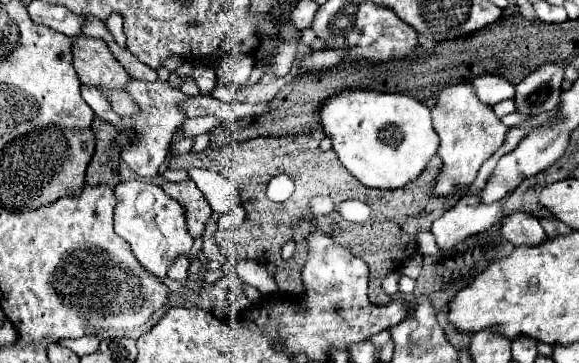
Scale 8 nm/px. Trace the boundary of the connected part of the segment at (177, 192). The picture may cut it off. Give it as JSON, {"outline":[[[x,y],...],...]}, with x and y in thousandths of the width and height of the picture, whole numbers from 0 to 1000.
{"outline":[[[320,496],[320,501],[285,501],[282,523],[299,540],[306,556],[313,556],[323,579],[323,623],[333,656],[347,656],[351,650],[351,628],[354,612],[364,601],[364,567],[354,551],[351,529],[340,518],[340,507],[333,496]]]}

